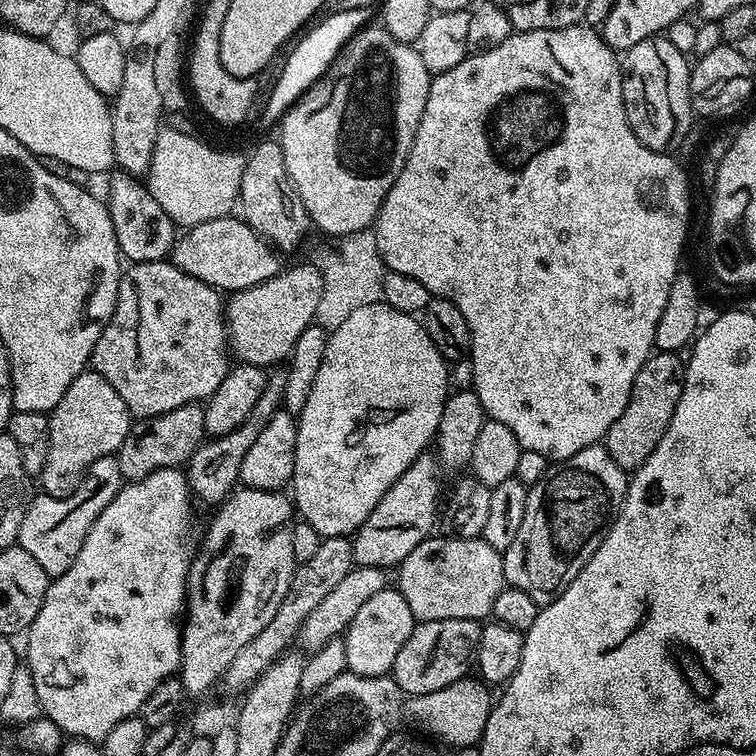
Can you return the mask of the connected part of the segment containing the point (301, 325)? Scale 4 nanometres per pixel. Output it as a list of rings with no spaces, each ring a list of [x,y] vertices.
[[[313,263],[296,264],[289,272],[282,270],[266,282],[231,293],[226,300],[226,328],[235,359],[261,366],[276,366],[279,360],[280,363],[287,361],[302,330],[316,319],[322,290],[320,269]]]

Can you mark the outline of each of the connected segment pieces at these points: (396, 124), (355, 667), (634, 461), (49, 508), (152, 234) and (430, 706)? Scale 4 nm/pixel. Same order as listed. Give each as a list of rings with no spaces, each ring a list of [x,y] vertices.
[[[367,26],[360,29],[347,44],[344,45],[343,51],[329,66],[324,74],[313,85],[304,92],[304,95],[292,105],[284,114],[283,120],[278,125],[278,142],[282,146],[282,154],[286,158],[286,170],[290,174],[292,184],[296,187],[296,192],[302,198],[302,202],[308,211],[309,221],[316,224],[328,236],[343,238],[353,235],[356,231],[371,229],[376,222],[376,216],[380,212],[382,202],[386,194],[394,186],[402,166],[412,149],[412,143],[418,130],[418,122],[422,118],[422,110],[426,106],[428,91],[432,85],[432,76],[426,70],[422,58],[416,53],[412,44],[404,44],[400,40],[394,39],[383,26]]]
[[[385,586],[369,598],[358,614],[348,623],[342,633],[346,646],[347,671],[359,676],[387,676],[394,666],[394,658],[398,658],[398,650],[402,650],[406,638],[410,638],[417,621],[410,614],[410,605],[402,598],[399,587]]]
[[[657,351],[648,357],[648,361],[638,370],[638,378],[634,378],[634,386],[630,394],[630,402],[626,402],[626,410],[622,410],[622,418],[610,426],[602,441],[610,458],[618,462],[626,470],[635,470],[654,454],[654,446],[662,442],[662,434],[670,426],[670,418],[674,418],[674,410],[678,406],[678,398],[682,398],[684,385],[683,359],[675,352]]]
[[[115,455],[100,456],[84,473],[84,479],[66,498],[56,500],[52,496],[36,494],[29,499],[28,509],[22,518],[18,547],[31,554],[34,562],[46,570],[50,578],[66,574],[70,566],[74,566],[74,558],[78,558],[78,550],[82,550],[82,542],[86,542],[86,534],[90,534],[90,526],[114,502],[120,493],[122,477]]]
[[[123,170],[117,173],[108,184],[106,203],[114,222],[114,234],[118,238],[121,257],[132,264],[165,259],[178,239],[178,225],[170,219],[166,210],[162,210],[162,206],[158,206],[158,202],[137,177],[129,176]]]
[[[465,678],[446,686],[446,690],[434,690],[434,694],[411,697],[407,701],[406,712],[429,732],[429,737],[437,736],[438,739],[452,744],[453,749],[470,748],[479,745],[486,730],[486,722],[492,713],[494,696],[488,692],[491,692],[489,685],[483,680]]]

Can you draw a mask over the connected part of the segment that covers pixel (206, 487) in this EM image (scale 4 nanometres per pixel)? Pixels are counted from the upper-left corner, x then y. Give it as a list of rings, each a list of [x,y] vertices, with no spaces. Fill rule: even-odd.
[[[269,371],[266,386],[262,390],[258,402],[254,402],[254,410],[250,410],[250,414],[246,414],[246,422],[242,422],[242,426],[238,426],[238,430],[230,430],[230,434],[205,439],[204,443],[200,445],[200,449],[188,459],[186,465],[188,487],[191,488],[193,497],[199,503],[201,500],[204,504],[216,506],[228,499],[240,479],[242,458],[246,458],[250,446],[254,446],[258,434],[262,434],[262,430],[266,430],[270,418],[274,418],[274,414],[281,412],[284,407],[285,394],[286,371]]]

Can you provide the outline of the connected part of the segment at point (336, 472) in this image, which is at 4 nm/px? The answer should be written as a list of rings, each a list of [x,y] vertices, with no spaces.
[[[379,302],[376,304],[361,306],[340,326],[331,329],[326,342],[326,354],[322,354],[322,366],[318,366],[318,374],[314,377],[314,386],[310,386],[310,398],[306,398],[306,406],[301,410],[296,429],[296,457],[294,458],[294,474],[290,485],[291,495],[294,497],[294,508],[299,519],[305,524],[314,526],[321,538],[325,536],[351,537],[370,518],[370,510],[382,502],[382,494],[402,478],[402,474],[411,464],[425,455],[424,448],[433,443],[438,430],[438,422],[442,418],[444,404],[450,395],[450,364],[444,359],[444,355],[438,350],[438,346],[430,338],[423,323],[413,313],[394,310],[390,305]]]

